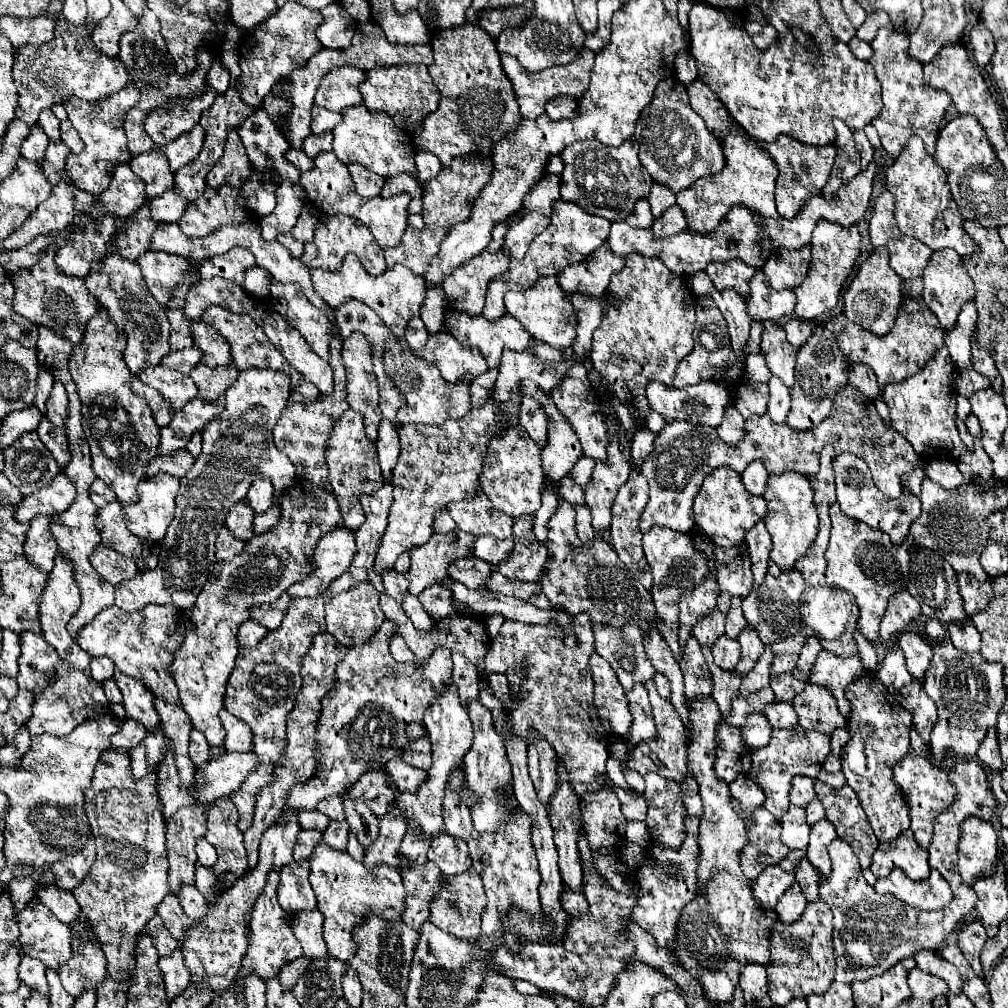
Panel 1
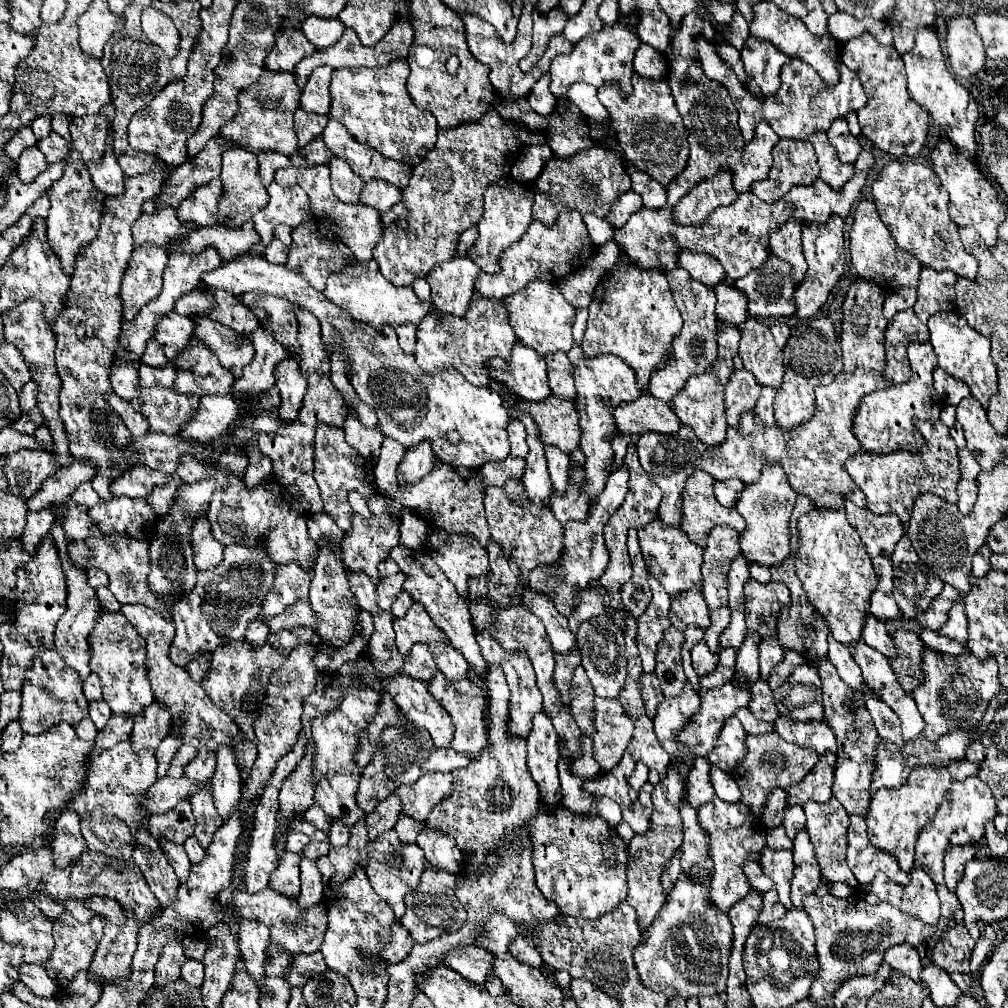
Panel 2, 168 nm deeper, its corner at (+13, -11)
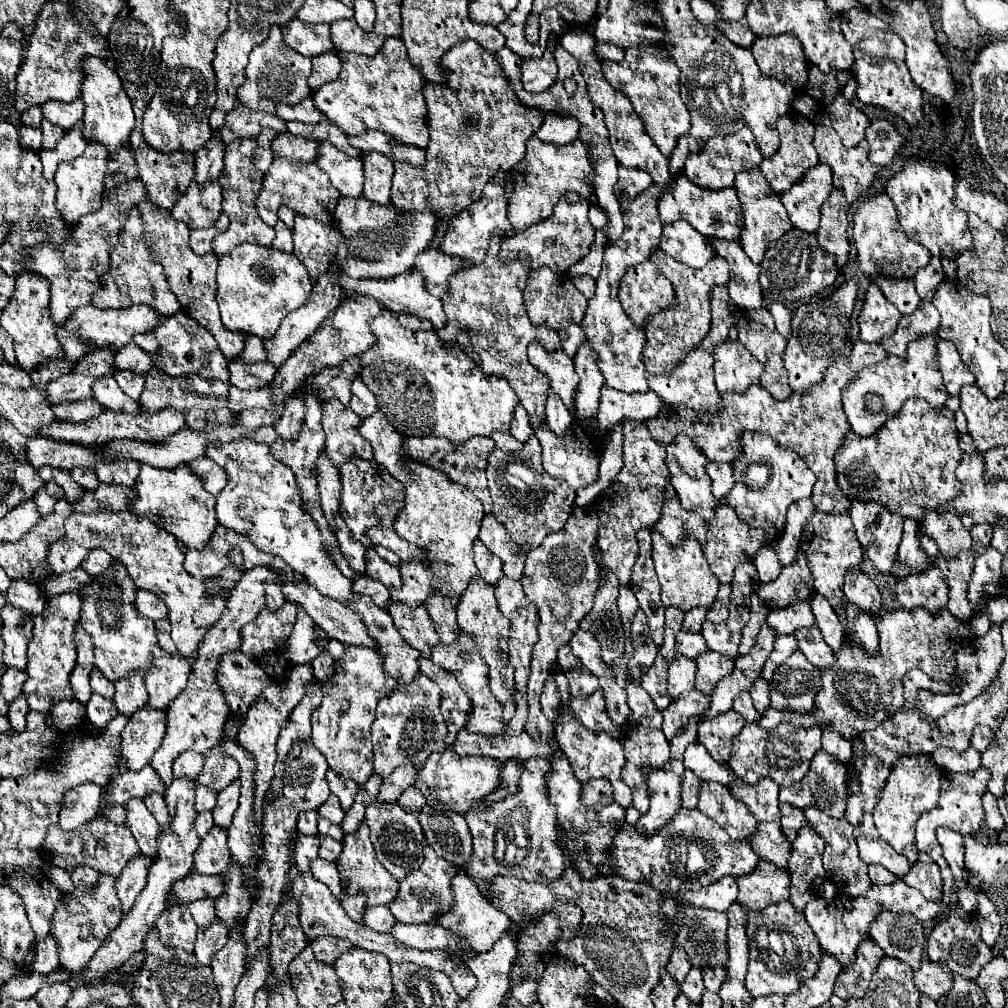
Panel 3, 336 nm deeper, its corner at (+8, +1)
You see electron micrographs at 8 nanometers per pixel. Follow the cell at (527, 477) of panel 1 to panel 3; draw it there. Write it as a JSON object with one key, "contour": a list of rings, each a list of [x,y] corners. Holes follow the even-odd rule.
{"contour":[[[494,432],[490,438],[492,438],[492,440],[496,442],[496,446],[502,448],[504,452],[516,452],[516,450],[522,448],[522,442],[514,440],[514,436],[510,436],[508,432]]]}

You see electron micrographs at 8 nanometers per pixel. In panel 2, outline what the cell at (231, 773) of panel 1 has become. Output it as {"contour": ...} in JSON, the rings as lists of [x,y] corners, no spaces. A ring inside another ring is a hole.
{"contour":[[[185,776],[181,778],[159,778],[147,792],[147,800],[145,800],[145,808],[149,814],[163,814],[173,810],[181,800],[189,800],[193,794],[201,792],[209,788],[209,792],[213,790],[211,784],[205,786],[197,786],[193,782],[189,782]]]}

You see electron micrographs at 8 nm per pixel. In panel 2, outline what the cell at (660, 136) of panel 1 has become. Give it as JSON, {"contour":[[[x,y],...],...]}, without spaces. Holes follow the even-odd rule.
{"contour":[[[633,76],[633,94],[623,98],[617,86],[605,84],[599,92],[601,104],[609,108],[613,128],[617,130],[619,146],[637,170],[653,176],[663,188],[677,178],[677,172],[685,168],[689,162],[689,142],[687,142],[687,128],[677,112],[673,94],[669,92],[667,80],[651,80],[645,76]]]}

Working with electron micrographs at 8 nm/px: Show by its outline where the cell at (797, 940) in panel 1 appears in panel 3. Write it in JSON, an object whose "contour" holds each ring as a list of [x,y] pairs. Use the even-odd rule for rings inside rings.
{"contour":[[[784,900],[780,904],[764,908],[762,912],[748,912],[746,918],[746,936],[750,944],[750,964],[746,976],[748,992],[752,996],[798,992],[800,984],[816,974],[818,960],[822,956],[820,944],[810,924],[806,924],[804,914],[796,912],[796,908],[788,900]]]}

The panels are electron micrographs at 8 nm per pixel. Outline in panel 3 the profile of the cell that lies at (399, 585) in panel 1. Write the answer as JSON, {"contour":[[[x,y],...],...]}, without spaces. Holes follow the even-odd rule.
{"contour":[[[350,460],[350,464],[342,464],[342,468],[338,470],[342,476],[342,518],[352,530],[354,538],[364,546],[370,546],[364,532],[372,526],[394,528],[396,514],[404,504],[404,488],[376,460]]]}

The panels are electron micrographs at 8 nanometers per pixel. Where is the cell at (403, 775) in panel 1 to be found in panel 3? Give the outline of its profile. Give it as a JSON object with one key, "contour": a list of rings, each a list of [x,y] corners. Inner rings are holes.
{"contour":[[[444,748],[442,752],[434,752],[428,758],[428,762],[424,764],[424,770],[416,778],[416,788],[422,790],[428,804],[444,802],[454,812],[464,814],[472,806],[472,800],[476,800],[476,796],[478,796],[476,790],[480,790],[480,796],[486,796],[488,792],[484,792],[484,790],[498,788],[498,780],[500,780],[498,768],[502,764],[504,764],[504,760],[494,760],[494,758],[476,758],[476,756],[460,758],[454,750]]]}

